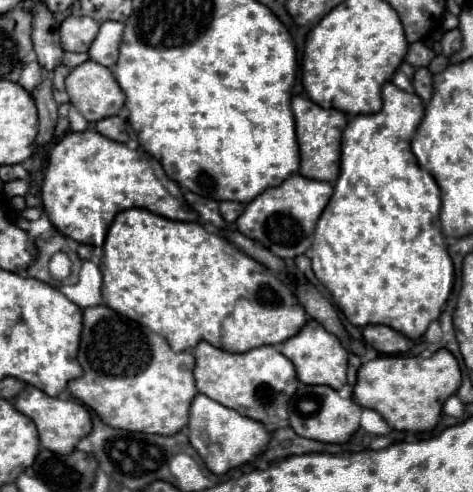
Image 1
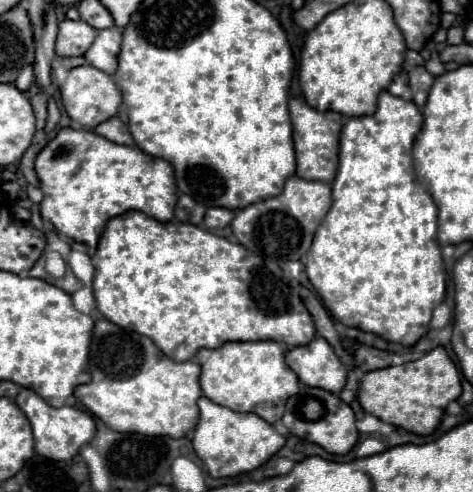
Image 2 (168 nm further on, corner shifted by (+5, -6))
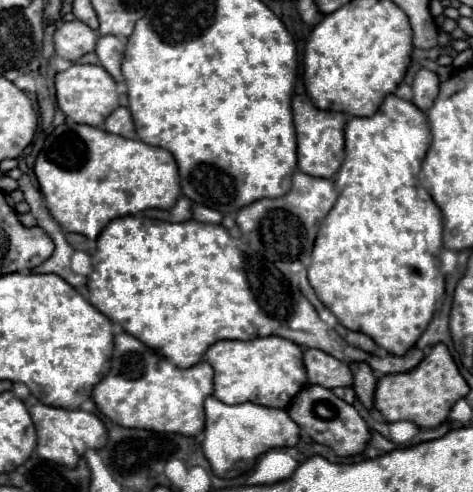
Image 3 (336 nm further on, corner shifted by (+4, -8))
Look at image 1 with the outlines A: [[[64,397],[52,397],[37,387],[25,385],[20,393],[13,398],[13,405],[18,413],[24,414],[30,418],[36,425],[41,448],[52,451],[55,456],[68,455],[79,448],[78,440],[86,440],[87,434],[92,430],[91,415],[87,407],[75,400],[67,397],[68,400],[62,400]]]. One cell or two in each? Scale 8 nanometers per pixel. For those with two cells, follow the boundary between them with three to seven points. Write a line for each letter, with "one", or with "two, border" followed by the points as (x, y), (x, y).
A: one

